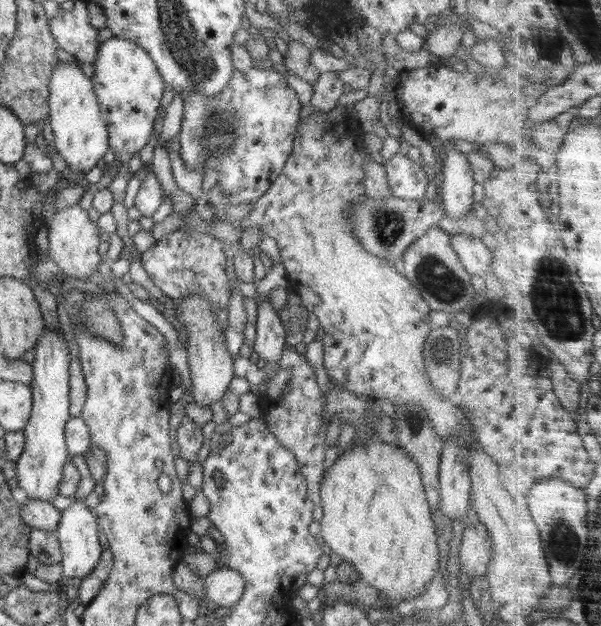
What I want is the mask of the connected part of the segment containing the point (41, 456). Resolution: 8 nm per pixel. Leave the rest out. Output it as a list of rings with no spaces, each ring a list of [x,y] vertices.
[[[43,326],[41,338],[35,342],[35,361],[31,364],[33,378],[30,383],[32,388],[32,412],[27,425],[23,428],[24,448],[17,459],[17,479],[19,487],[27,493],[30,500],[45,500],[52,503],[52,499],[58,494],[58,485],[63,474],[64,464],[71,459],[66,446],[66,424],[70,420],[70,372],[68,370],[69,354],[73,350],[72,341],[67,332],[67,327],[49,328]]]

